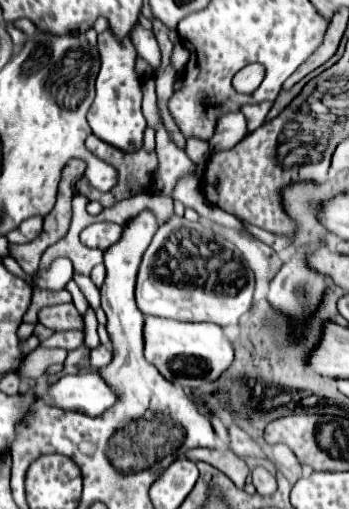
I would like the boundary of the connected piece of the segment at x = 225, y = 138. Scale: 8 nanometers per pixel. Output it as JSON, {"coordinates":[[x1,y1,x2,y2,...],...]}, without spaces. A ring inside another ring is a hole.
{"coordinates":[[237,111,237,113,225,113,225,115,219,117,219,121,215,125,215,133,209,139,211,151,231,149,245,135,247,135,247,119,245,119,245,115,241,111]]}

